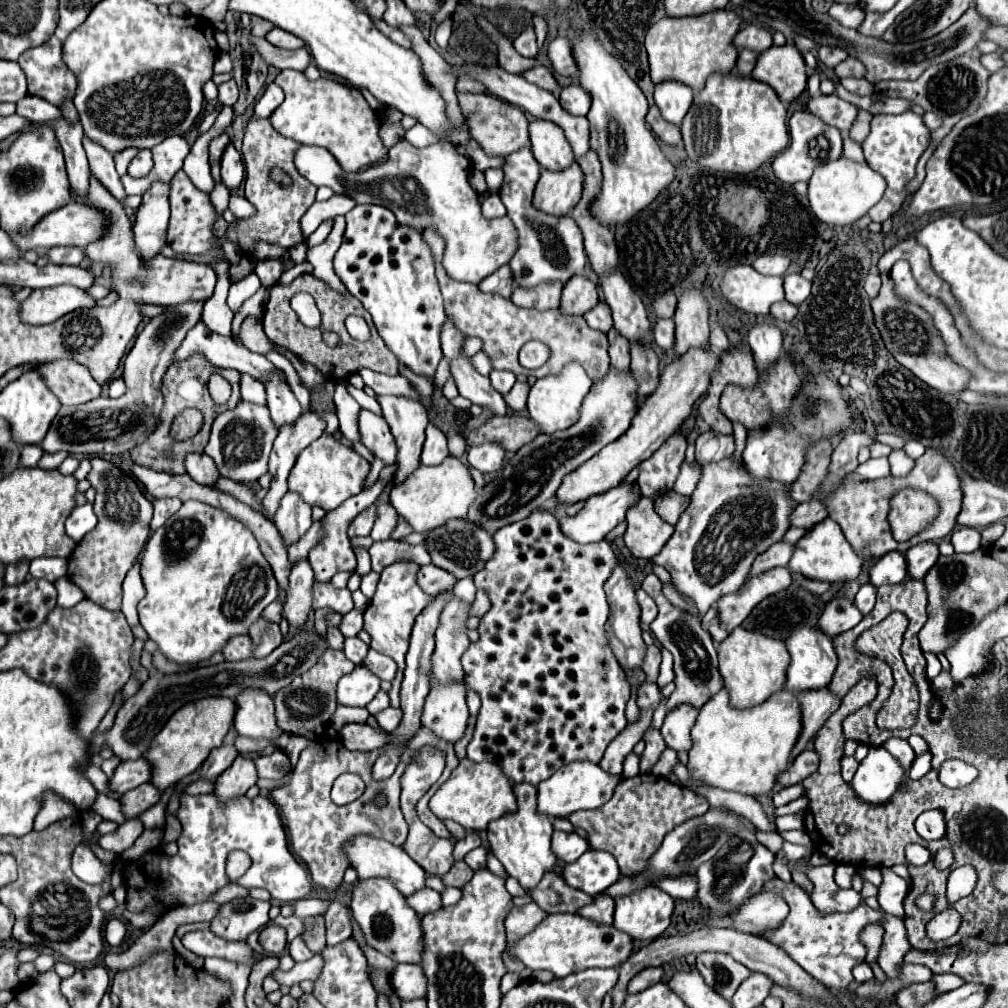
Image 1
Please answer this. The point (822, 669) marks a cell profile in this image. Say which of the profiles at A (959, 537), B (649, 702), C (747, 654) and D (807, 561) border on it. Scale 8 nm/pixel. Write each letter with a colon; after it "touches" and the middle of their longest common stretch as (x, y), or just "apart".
A: apart
B: apart
C: touches (789, 661)
D: apart

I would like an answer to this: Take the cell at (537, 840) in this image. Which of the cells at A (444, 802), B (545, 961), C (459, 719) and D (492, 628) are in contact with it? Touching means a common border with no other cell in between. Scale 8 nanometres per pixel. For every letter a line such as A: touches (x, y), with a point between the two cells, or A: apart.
A: touches (507, 813)
B: apart
C: apart
D: touches (526, 782)

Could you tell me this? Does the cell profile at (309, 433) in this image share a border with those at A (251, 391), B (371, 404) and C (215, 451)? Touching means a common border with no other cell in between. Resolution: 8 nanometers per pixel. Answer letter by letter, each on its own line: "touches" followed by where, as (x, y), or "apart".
A: apart
B: apart
C: touches (270, 450)

